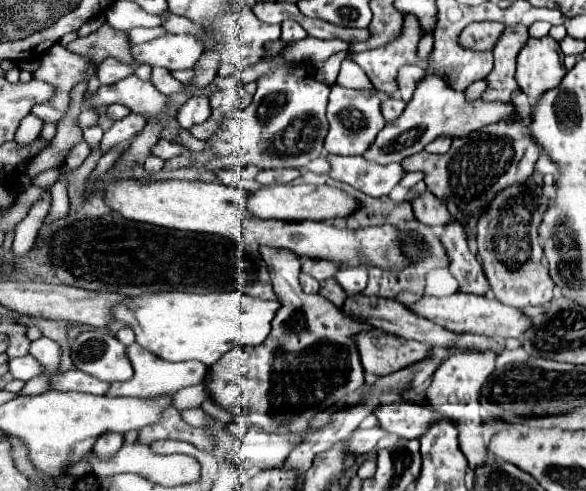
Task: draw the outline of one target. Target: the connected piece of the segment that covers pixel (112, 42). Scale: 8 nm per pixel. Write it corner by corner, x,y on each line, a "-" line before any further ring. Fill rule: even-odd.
104,24
100,30
96,30
90,36
76,38
66,48
74,54
80,54
80,56
86,56
86,58
94,60
96,64
100,64
108,56
114,56
114,58
118,58
122,62
128,62
128,64
134,64
134,60
130,58
128,36
120,30
110,28
108,24

